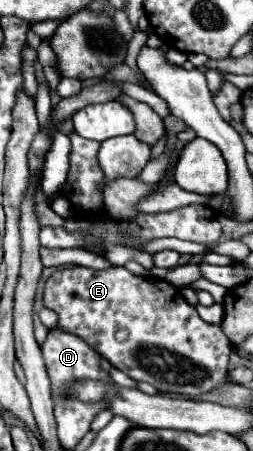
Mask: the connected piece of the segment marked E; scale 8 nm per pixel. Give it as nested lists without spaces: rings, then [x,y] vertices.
[[[74,265],[72,269],[58,269],[46,279],[42,303],[58,315],[56,329],[78,335],[94,347],[96,353],[108,359],[112,367],[124,371],[134,381],[148,381],[158,391],[176,391],[186,395],[200,395],[226,383],[232,343],[222,333],[220,325],[208,325],[202,321],[198,311],[184,301],[182,293],[164,279],[154,279],[150,275],[140,277],[124,267],[96,271]]]

